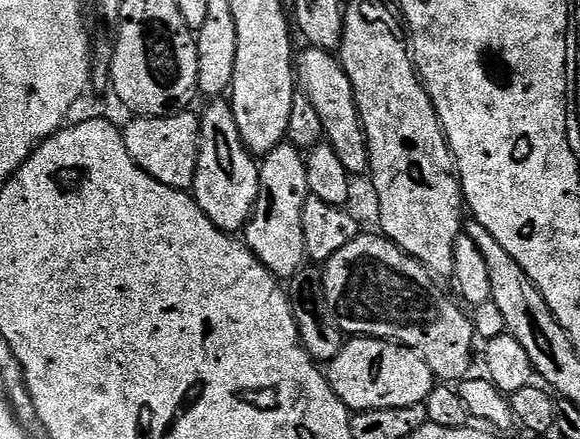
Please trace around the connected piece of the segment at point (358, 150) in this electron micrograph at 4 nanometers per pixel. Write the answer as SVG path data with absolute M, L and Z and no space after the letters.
M310 45L305 49L299 55L299 83L300 86L301 83L305 86L302 87L304 94L311 97L311 105L319 109L319 117L325 126L324 138L335 149L335 153L339 153L339 161L343 161L343 169L347 169L350 176L366 174L369 171L369 146L361 124L351 77L347 77L336 54Z

